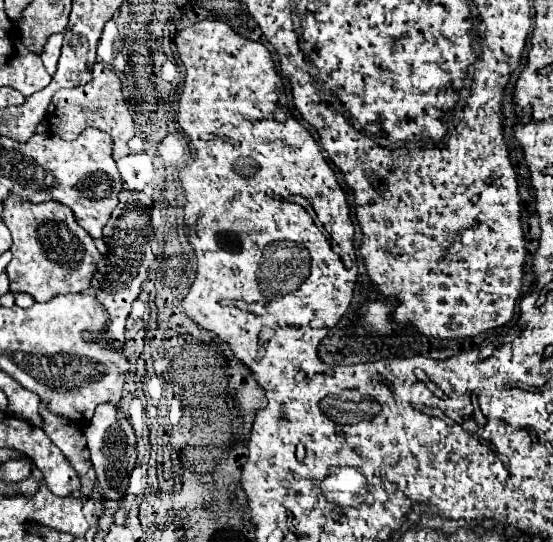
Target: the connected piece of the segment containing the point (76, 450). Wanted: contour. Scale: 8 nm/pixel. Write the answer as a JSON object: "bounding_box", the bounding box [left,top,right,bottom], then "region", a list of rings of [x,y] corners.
{"bounding_box":[41,402,91,476],"region":[[[41,402],[41,416],[43,416],[43,430],[47,432],[47,436],[51,436],[53,444],[57,444],[63,454],[69,458],[71,466],[77,470],[79,476],[87,474],[87,470],[91,468],[91,460],[89,460],[89,450],[85,444],[85,436],[81,432],[79,426],[75,426],[69,418],[61,418],[61,416],[53,416],[45,410],[45,404]]]}

